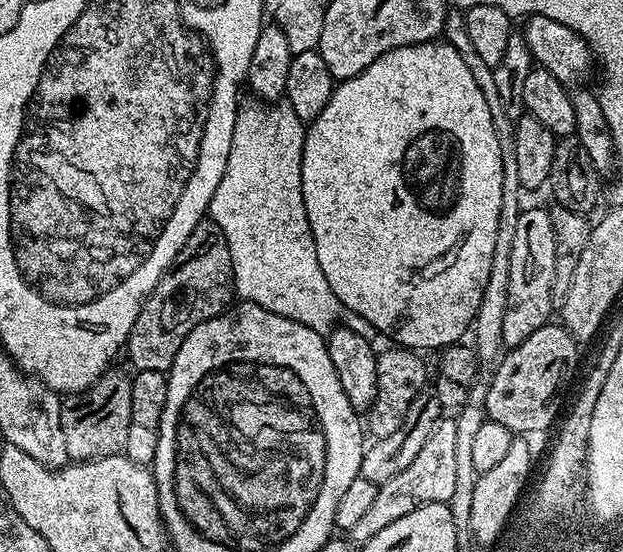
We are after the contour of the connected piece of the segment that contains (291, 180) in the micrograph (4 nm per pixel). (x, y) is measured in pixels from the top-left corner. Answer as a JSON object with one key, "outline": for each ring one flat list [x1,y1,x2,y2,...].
{"outline":[[286,103,255,104,259,105,244,104,235,114,225,175,221,175,221,183,217,183,213,191,209,210,210,220,221,227,225,243,229,243,236,294,257,307,265,307,265,311,293,319,324,335,342,322,349,331,357,331,357,335,368,339,374,338,373,323,356,313,345,312,341,299,337,299,337,295,333,295,333,287,329,287,329,279,325,279,325,271,321,271,321,263,317,263,317,247,313,243,313,231,309,227,309,215,305,215,305,199,301,195,301,159,307,138,305,122]]}

